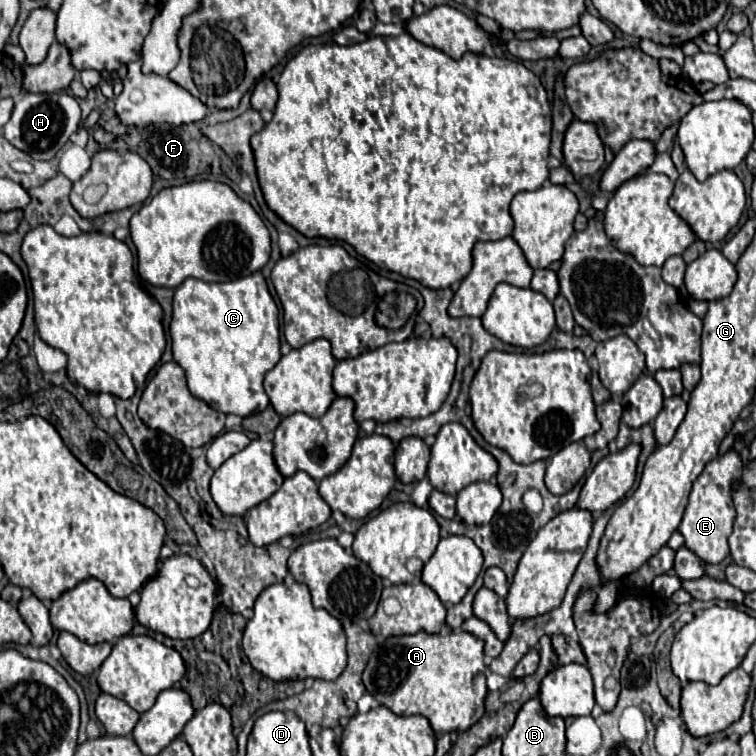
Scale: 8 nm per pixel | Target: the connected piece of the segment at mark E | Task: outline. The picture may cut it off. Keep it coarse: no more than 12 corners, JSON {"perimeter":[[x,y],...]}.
{"perimeter":[[735,450],[711,460],[679,524],[705,564],[729,556],[741,478]]}

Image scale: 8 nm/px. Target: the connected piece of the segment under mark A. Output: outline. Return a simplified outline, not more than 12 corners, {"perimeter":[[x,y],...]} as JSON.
{"perimeter":[[469,632],[387,638],[363,672],[375,700],[465,732],[487,696]]}

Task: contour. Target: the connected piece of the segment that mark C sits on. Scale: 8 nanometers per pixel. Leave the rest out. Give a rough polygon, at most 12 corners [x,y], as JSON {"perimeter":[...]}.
{"perimeter":[[261,272],[187,278],[173,360],[223,414],[269,406],[279,308]]}

